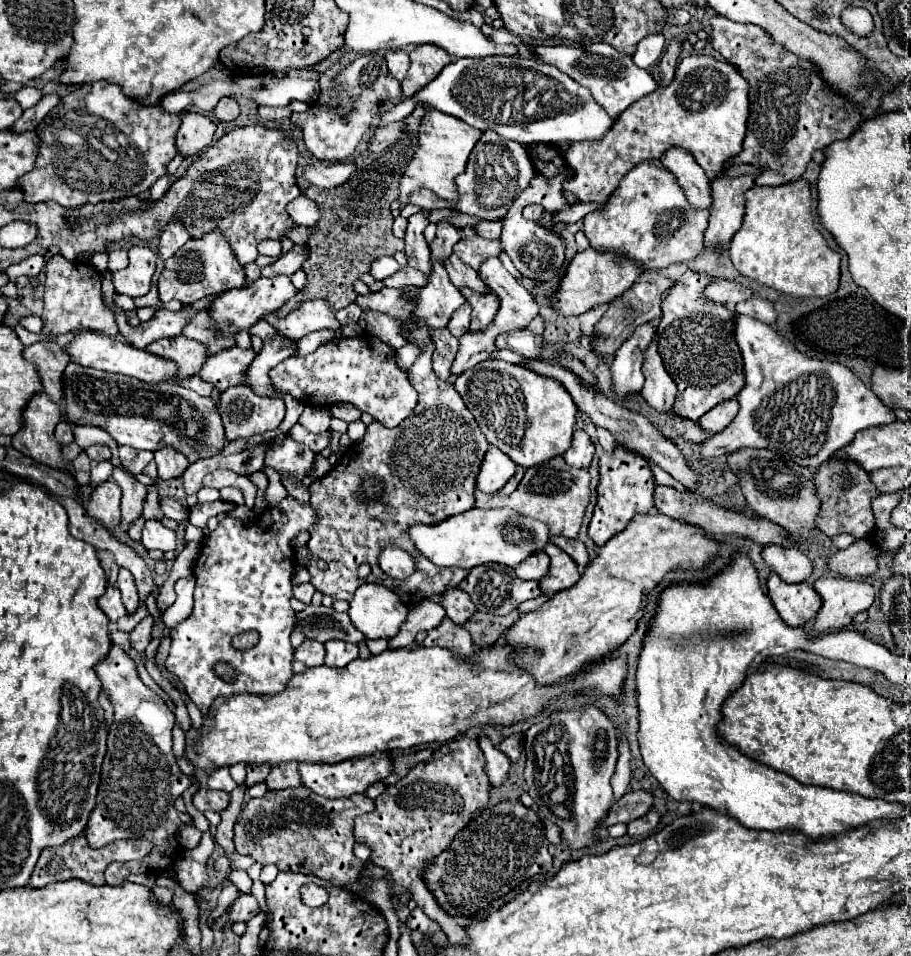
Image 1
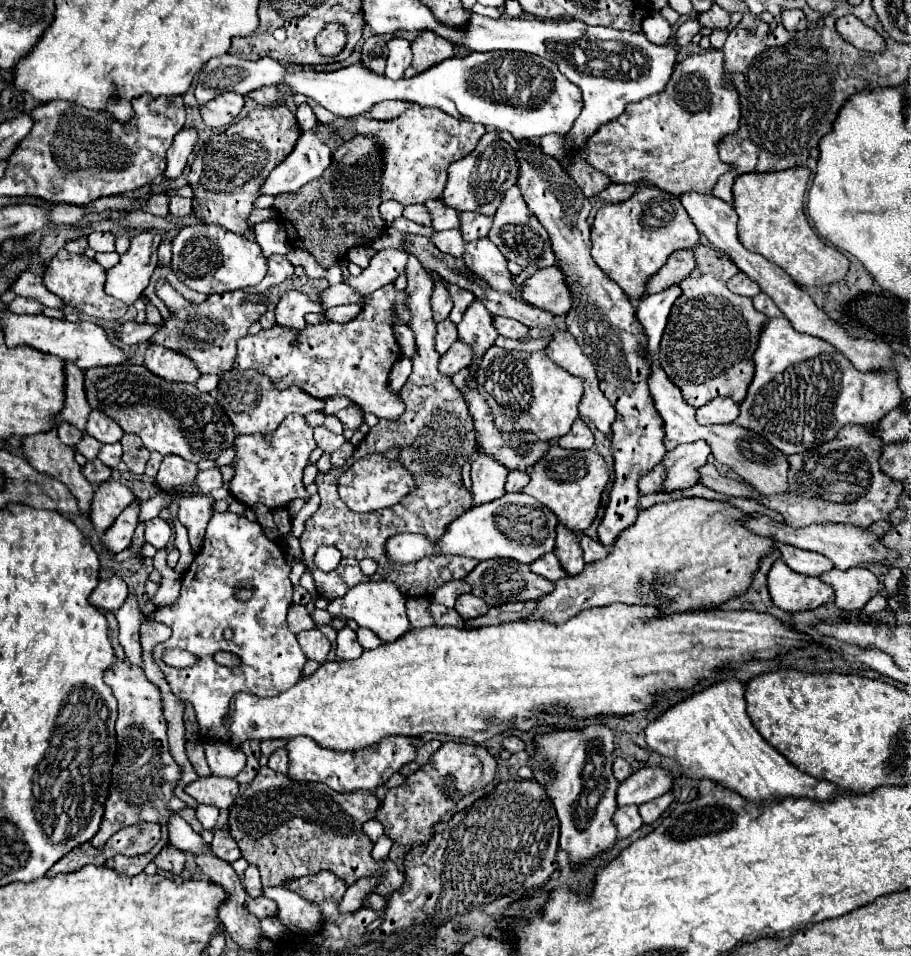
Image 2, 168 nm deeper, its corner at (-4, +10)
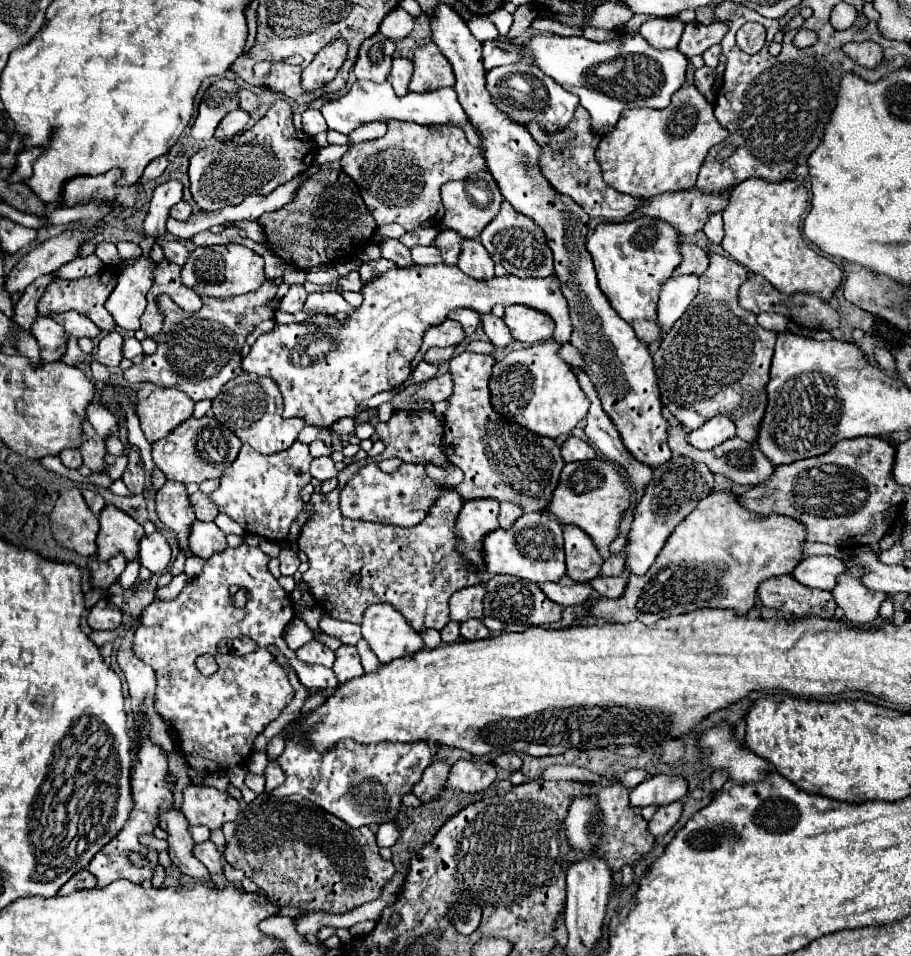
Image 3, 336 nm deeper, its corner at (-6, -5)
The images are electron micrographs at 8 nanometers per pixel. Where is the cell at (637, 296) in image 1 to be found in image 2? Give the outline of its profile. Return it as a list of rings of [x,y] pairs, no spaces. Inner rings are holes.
[[[678,250],[672,256],[668,256],[666,264],[660,268],[660,272],[656,272],[646,286],[646,294],[654,294],[660,292],[672,284],[680,284],[696,266],[696,258],[694,258],[694,250]]]

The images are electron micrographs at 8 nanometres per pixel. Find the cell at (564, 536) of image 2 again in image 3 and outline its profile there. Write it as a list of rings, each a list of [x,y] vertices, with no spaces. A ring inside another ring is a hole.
[[[564,525],[564,551],[566,551],[566,575],[576,583],[588,583],[600,573],[602,557],[596,547],[586,539],[586,533],[578,527]]]

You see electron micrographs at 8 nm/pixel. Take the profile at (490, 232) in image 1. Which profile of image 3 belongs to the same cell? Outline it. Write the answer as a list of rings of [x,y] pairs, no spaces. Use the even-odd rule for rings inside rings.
[[[442,229],[438,233],[438,239],[434,241],[434,245],[442,251],[442,257],[446,259],[446,265],[456,265],[458,263],[462,241],[464,241],[464,237],[460,233],[456,233],[454,229],[450,229],[450,231]]]

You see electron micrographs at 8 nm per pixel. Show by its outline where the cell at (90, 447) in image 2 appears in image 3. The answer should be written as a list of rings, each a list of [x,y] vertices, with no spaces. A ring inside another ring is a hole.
[[[108,453],[104,457],[104,473],[110,475],[112,479],[120,479],[124,469],[126,469],[126,457],[124,455],[122,457],[114,457],[114,455]]]

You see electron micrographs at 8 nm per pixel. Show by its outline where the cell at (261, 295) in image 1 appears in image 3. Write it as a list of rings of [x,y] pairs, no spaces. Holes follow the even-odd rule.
[[[266,279],[266,283],[258,291],[254,291],[250,295],[244,295],[238,301],[234,301],[234,299],[226,299],[226,301],[222,301],[222,299],[202,299],[204,307],[198,313],[188,313],[188,311],[180,309],[166,293],[158,295],[158,299],[156,299],[158,311],[164,317],[162,333],[154,337],[158,341],[158,349],[156,349],[154,355],[146,355],[142,363],[132,365],[130,369],[126,369],[124,379],[132,381],[132,383],[152,381],[152,383],[158,383],[158,385],[164,385],[164,387],[178,387],[180,391],[190,395],[194,401],[214,399],[218,395],[218,391],[230,379],[234,379],[234,377],[238,377],[242,373],[242,367],[240,367],[242,355],[240,355],[240,351],[244,347],[246,337],[250,335],[250,319],[254,317],[256,323],[260,323],[262,317],[270,319],[272,311],[266,309],[266,301],[274,299],[276,293],[278,293],[278,285],[274,283],[274,279]]]

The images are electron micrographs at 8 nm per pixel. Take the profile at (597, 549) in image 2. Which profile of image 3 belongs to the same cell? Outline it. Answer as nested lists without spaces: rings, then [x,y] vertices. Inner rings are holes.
[[[598,575],[590,581],[590,585],[604,597],[618,597],[618,595],[622,595],[622,591],[626,587],[626,575],[618,575],[618,577]]]

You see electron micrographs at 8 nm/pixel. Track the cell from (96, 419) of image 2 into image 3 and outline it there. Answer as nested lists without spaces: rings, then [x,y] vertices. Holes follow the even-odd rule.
[[[92,401],[88,405],[86,415],[88,415],[88,421],[92,423],[94,431],[98,433],[98,437],[108,439],[110,435],[114,435],[118,431],[118,419],[108,409],[104,409],[98,401]]]

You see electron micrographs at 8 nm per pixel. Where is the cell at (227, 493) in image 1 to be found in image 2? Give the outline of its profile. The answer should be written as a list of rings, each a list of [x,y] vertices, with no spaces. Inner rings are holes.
[[[298,414],[288,416],[272,434],[238,436],[234,440],[236,456],[232,460],[234,476],[228,484],[230,494],[246,508],[256,508],[258,504],[264,504],[270,510],[284,508],[296,498],[310,498],[302,484],[302,476],[308,464],[308,456],[314,448],[316,442],[312,438],[312,428],[304,422],[304,416]]]

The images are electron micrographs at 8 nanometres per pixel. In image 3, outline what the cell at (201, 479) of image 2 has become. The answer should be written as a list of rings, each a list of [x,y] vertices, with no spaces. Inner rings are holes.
[[[198,491],[198,493],[190,495],[190,501],[192,501],[194,509],[196,509],[196,519],[200,519],[200,521],[214,521],[216,519],[218,505],[208,495]]]

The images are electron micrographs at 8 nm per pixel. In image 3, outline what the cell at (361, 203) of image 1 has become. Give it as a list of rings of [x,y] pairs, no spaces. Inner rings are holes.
[[[320,169],[300,189],[294,203],[266,213],[258,219],[268,247],[288,265],[302,271],[318,265],[334,265],[344,259],[354,259],[372,241],[376,221],[360,197],[360,189],[342,169]]]

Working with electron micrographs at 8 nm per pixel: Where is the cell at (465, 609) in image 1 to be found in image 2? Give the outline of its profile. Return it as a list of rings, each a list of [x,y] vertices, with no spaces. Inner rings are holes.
[[[462,594],[456,602],[456,612],[464,618],[464,620],[470,620],[470,618],[478,618],[478,616],[484,616],[488,612],[488,604],[484,604],[480,598],[476,598],[474,594]]]

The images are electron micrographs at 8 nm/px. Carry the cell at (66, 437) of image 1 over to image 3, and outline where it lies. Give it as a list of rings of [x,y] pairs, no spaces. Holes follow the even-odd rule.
[[[64,449],[64,451],[60,453],[60,459],[62,459],[62,463],[64,463],[66,467],[70,467],[70,469],[78,469],[78,467],[82,465],[82,455],[80,455],[78,449]]]

